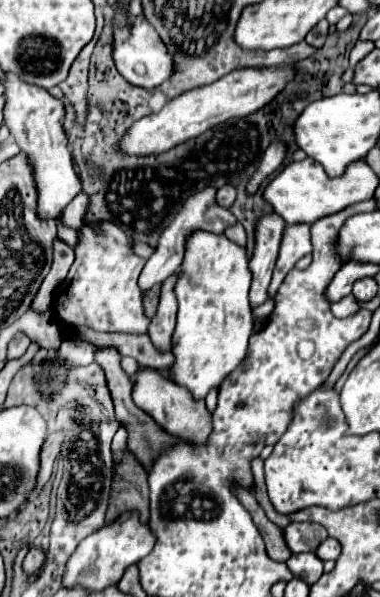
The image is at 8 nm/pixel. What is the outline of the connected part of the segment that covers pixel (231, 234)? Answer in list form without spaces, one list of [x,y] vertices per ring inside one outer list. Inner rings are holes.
[[[236,223],[232,227],[229,227],[224,234],[227,235],[231,241],[235,241],[237,245],[241,245],[242,247],[246,245],[247,235],[241,223]]]

